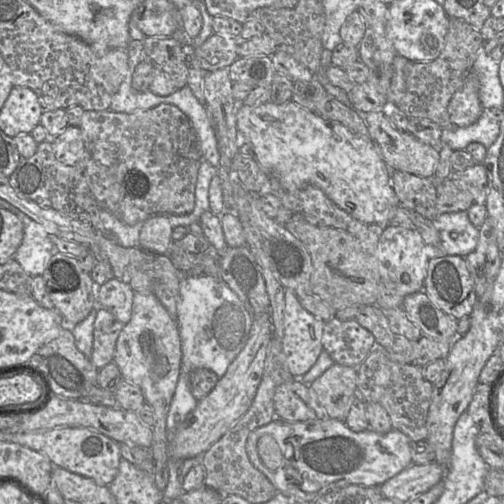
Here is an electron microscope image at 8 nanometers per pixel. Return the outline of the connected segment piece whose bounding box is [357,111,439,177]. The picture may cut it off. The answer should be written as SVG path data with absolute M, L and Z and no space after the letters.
M357 111L365 122L370 138L381 152L391 171L403 171L420 177L435 176L439 162L439 148L425 144L418 140L411 132L405 133L397 130L390 122L389 117L381 112Z

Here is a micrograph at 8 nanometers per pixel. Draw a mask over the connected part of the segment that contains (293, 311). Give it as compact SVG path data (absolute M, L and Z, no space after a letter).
M286 288L282 350L288 370L301 378L316 363L324 350L321 342L325 322L305 310L299 297Z

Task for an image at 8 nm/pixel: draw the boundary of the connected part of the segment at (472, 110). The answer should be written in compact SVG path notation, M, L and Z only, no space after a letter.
M470 73L463 86L455 92L448 104L450 120L458 127L474 124L484 108L479 99L479 80L476 74Z

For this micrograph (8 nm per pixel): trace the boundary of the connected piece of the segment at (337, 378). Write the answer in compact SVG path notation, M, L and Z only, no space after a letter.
M334 363L309 387L328 417L345 421L356 398L357 370Z

